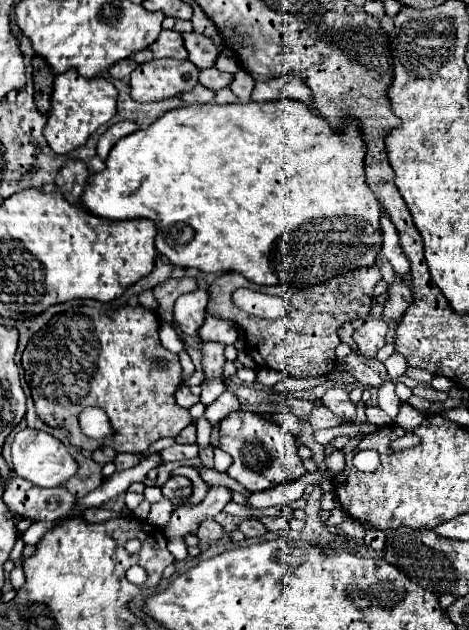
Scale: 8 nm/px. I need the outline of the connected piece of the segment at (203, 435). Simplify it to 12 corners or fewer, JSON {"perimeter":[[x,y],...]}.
{"perimeter":[[206,417],[196,421],[198,441],[200,449],[210,445],[210,423]]}

